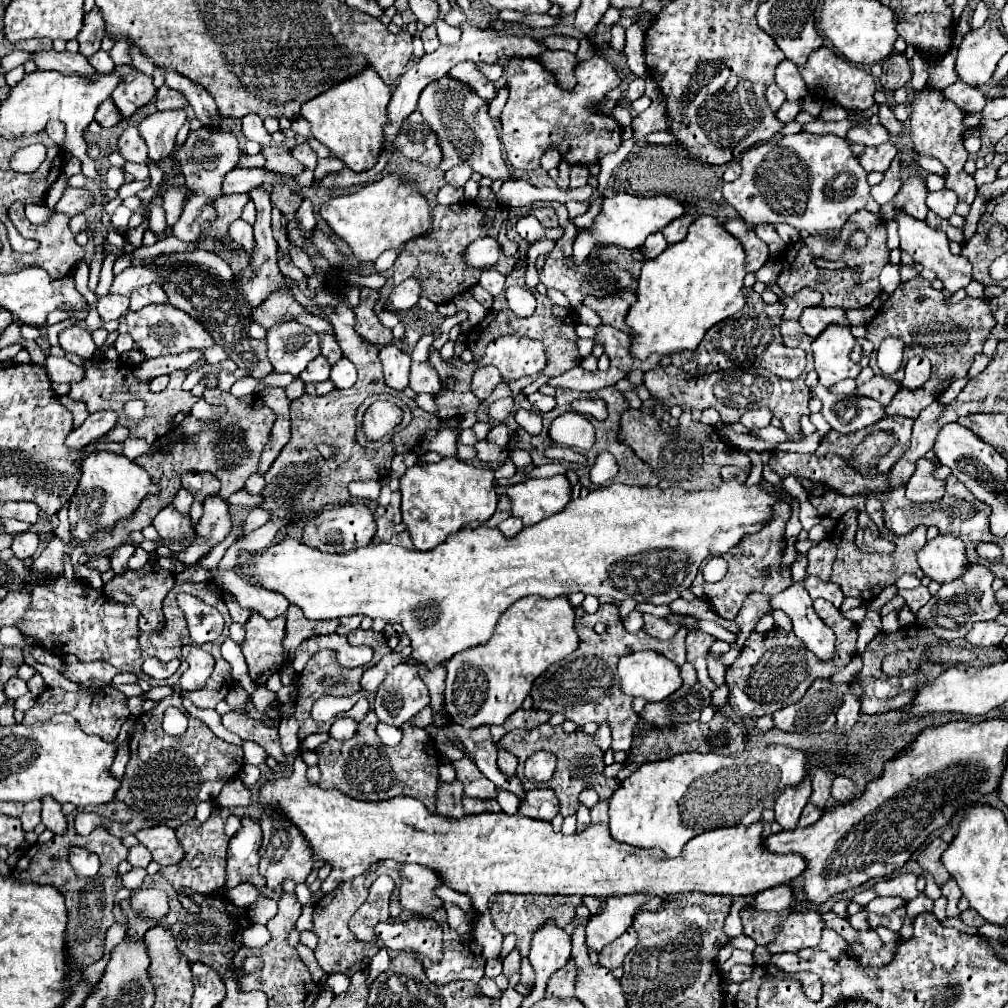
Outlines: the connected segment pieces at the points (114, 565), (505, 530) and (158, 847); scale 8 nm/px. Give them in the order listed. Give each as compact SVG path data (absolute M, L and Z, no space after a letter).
M125 544L115 549L111 557L111 568L115 575L122 575L128 570L128 560L135 552L135 547L131 544Z
M509 517L509 519L505 519L505 521L499 525L499 529L501 529L501 533L503 533L505 537L515 537L515 535L523 529L523 523L521 523L517 517Z
M167 825L143 829L135 833L135 837L139 839L141 845L145 845L151 851L153 861L157 861L159 865L173 865L183 859L183 847L177 841L175 831L169 829Z

